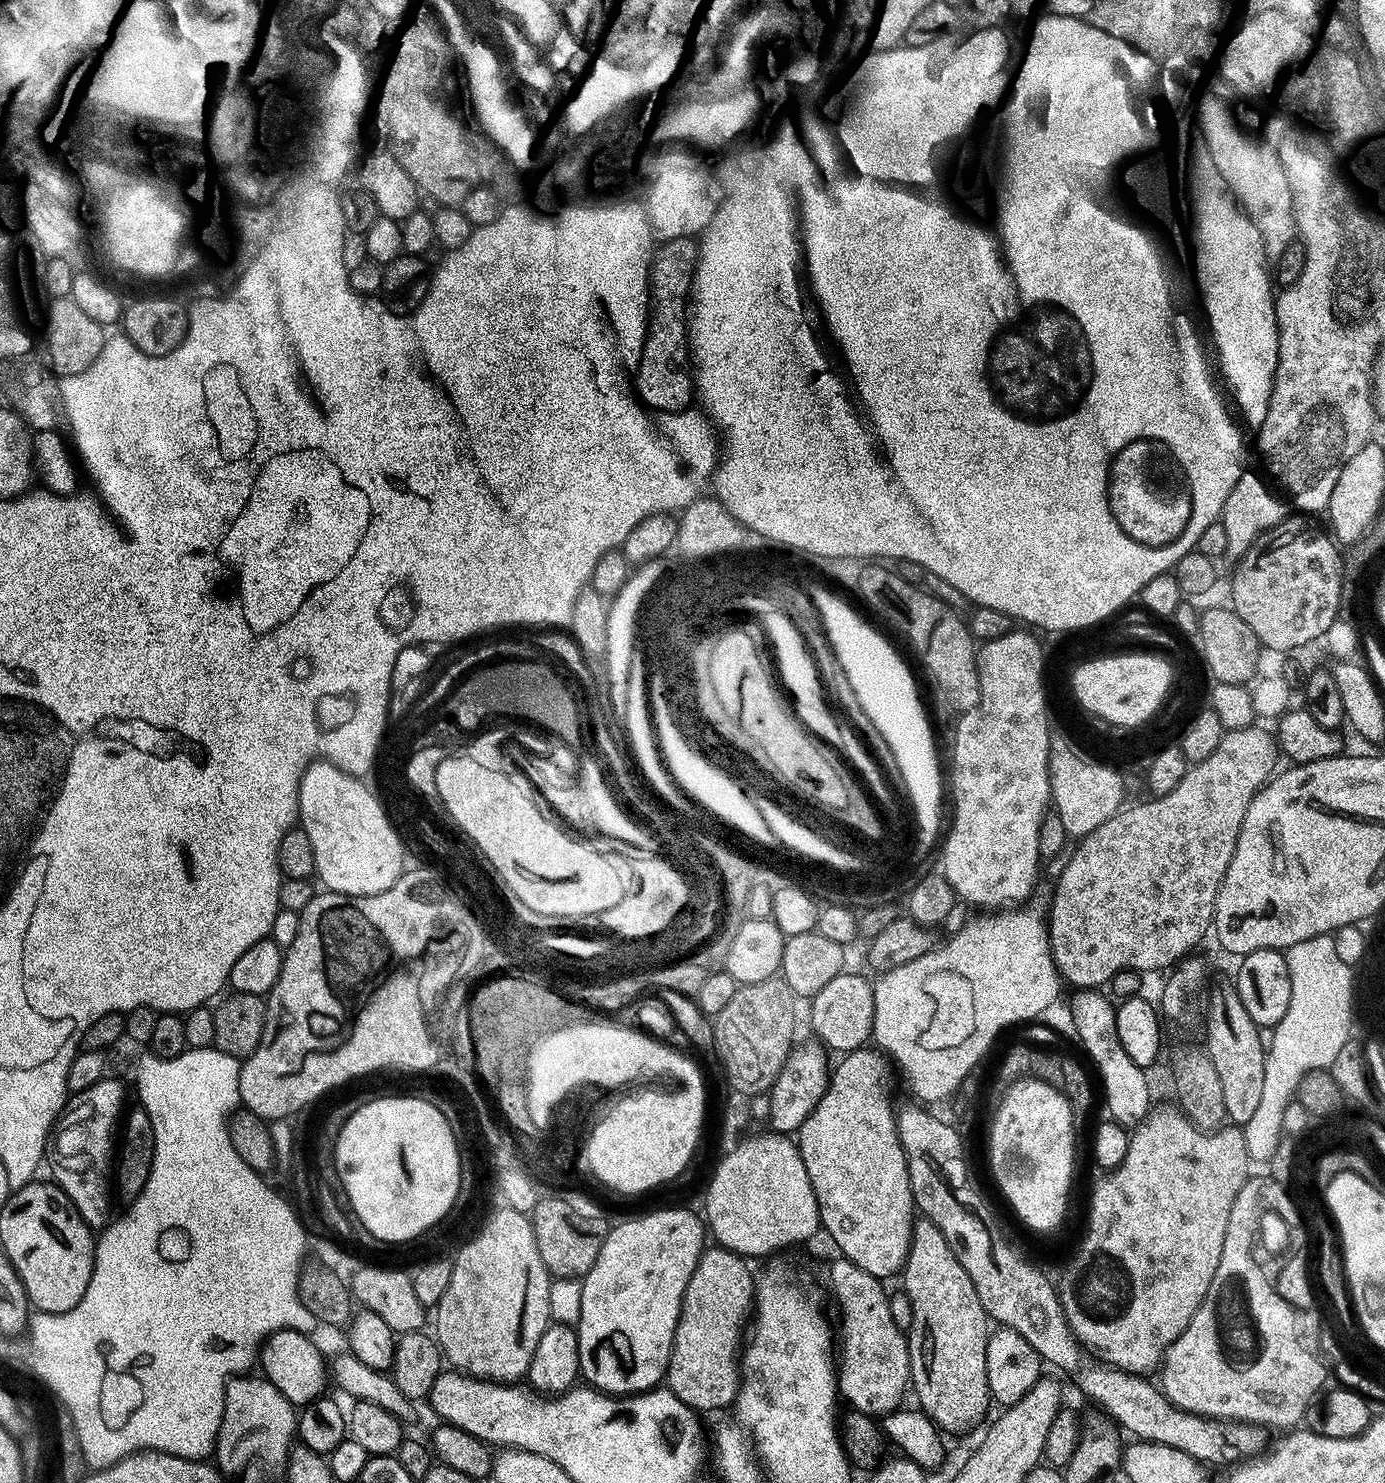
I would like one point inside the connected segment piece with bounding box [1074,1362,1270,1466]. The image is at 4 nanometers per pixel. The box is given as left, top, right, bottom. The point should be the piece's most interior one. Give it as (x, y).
(1136, 1405)

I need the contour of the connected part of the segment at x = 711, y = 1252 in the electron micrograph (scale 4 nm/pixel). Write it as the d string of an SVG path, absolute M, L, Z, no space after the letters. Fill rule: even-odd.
M705 1247L684 1291L666 1386L686 1407L700 1414L716 1412L727 1404L729 1407L740 1388L740 1327L744 1324L744 1315L753 1311L756 1294L754 1272L748 1269L748 1264L745 1257L728 1248Z

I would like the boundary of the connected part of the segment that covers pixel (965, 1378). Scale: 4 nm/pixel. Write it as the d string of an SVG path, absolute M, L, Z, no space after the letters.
M920 1218L913 1223L912 1241L908 1261L902 1269L902 1290L909 1296L913 1307L913 1324L906 1331L908 1353L911 1362L911 1387L918 1398L919 1409L931 1418L943 1433L956 1434L978 1423L991 1403L989 1380L987 1380L986 1346L990 1335L990 1319L979 1301L978 1291L970 1274L955 1257L946 1235L933 1221Z

